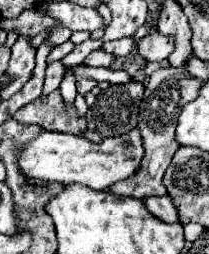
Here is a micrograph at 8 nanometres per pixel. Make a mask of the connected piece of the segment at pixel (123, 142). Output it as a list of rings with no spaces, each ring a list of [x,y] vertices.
[[[137,129],[121,137],[107,137],[103,143],[95,145],[85,137],[75,137],[67,133],[49,133],[41,131],[33,141],[17,153],[17,167],[25,177],[43,179],[43,181],[57,181],[63,185],[81,183],[91,189],[109,189],[113,183],[127,179],[133,175],[143,159],[143,145]]]

